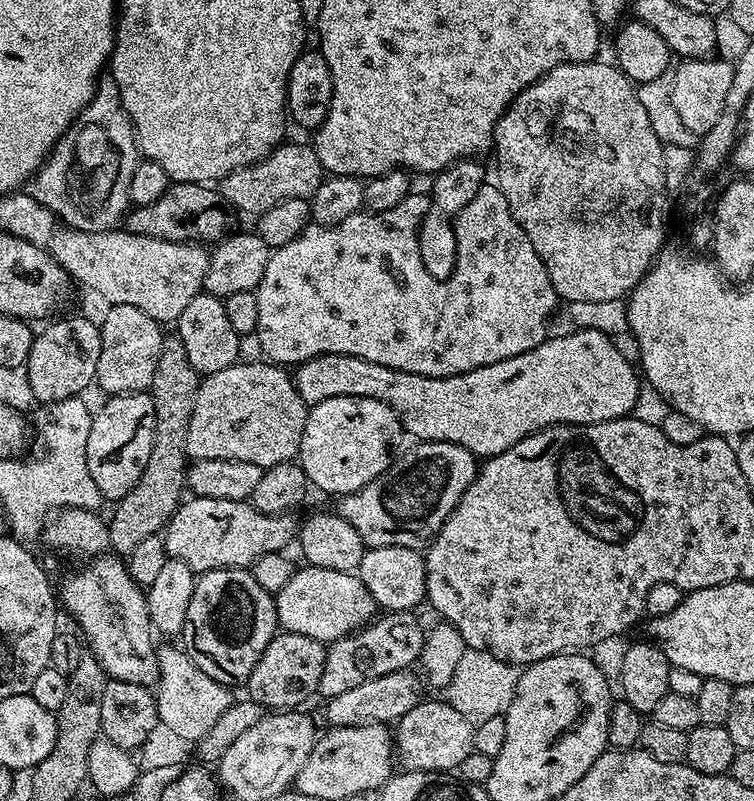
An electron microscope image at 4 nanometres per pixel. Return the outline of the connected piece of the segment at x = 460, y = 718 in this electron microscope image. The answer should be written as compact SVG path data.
M444 698L421 699L414 710L394 724L394 756L399 767L414 772L447 772L459 769L462 758L474 750L473 721Z

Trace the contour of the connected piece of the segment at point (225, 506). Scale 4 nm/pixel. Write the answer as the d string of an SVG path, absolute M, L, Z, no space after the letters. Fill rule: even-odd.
M192 496L181 503L168 521L166 531L163 533L164 545L169 557L186 562L186 566L190 566L197 574L219 568L248 568L262 554L284 552L291 540L293 543L298 532L298 524L297 521L292 521L292 518L288 514L279 516L262 514L248 500Z

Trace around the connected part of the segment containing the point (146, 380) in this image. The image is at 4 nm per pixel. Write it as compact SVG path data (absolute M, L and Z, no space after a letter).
M114 304L107 311L104 320L99 321L102 352L98 354L95 387L100 387L108 396L149 391L154 382L154 369L158 367L158 354L165 337L162 325L150 318L150 314L142 314L138 306Z

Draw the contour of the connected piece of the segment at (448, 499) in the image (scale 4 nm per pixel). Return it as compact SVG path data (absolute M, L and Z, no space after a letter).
M425 440L413 443L413 448L408 448L404 453L397 455L390 467L383 472L374 482L362 486L358 491L349 496L341 496L338 500L338 511L362 538L368 548L381 548L382 546L406 546L407 548L423 549L437 536L440 528L446 522L448 515L458 506L462 494L474 482L478 471L478 457L470 450L450 442Z

